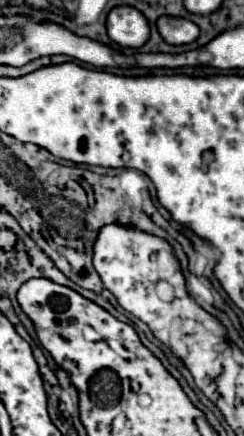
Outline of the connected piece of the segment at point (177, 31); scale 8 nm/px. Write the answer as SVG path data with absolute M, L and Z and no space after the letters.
M161 16L157 20L157 30L169 44L189 44L199 36L199 28L185 18L175 20L169 16Z

